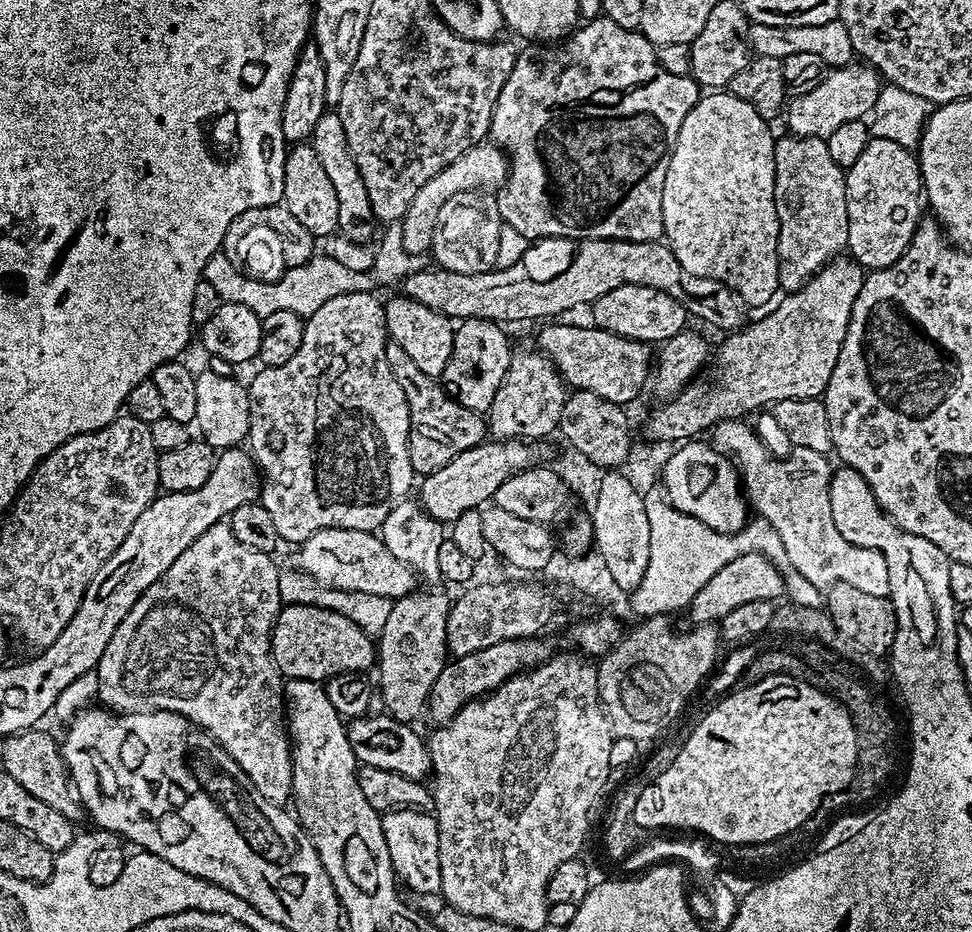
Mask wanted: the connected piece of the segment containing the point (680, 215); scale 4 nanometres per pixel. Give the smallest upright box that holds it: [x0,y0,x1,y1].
[662,90,780,305]

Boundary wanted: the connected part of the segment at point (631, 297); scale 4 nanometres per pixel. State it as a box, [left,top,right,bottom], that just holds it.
[591,284,686,342]

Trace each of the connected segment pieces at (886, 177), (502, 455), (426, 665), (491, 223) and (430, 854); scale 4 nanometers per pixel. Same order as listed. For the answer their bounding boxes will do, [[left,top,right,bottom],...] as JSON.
[[846,138,922,270],[419,438,548,522],[378,590,451,723],[430,190,502,274],[380,808,442,898]]

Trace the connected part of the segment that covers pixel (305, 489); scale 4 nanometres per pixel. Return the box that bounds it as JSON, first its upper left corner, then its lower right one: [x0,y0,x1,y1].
[247,292,414,546]

